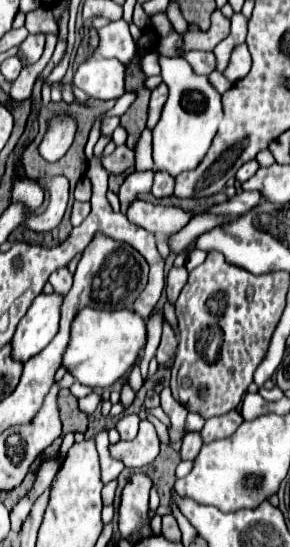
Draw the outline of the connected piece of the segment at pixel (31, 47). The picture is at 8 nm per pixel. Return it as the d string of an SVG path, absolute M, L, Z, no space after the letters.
M28 35L22 41L20 49L22 49L22 53L18 53L18 55L20 55L24 65L26 63L36 63L42 55L42 49L44 49L44 35Z

